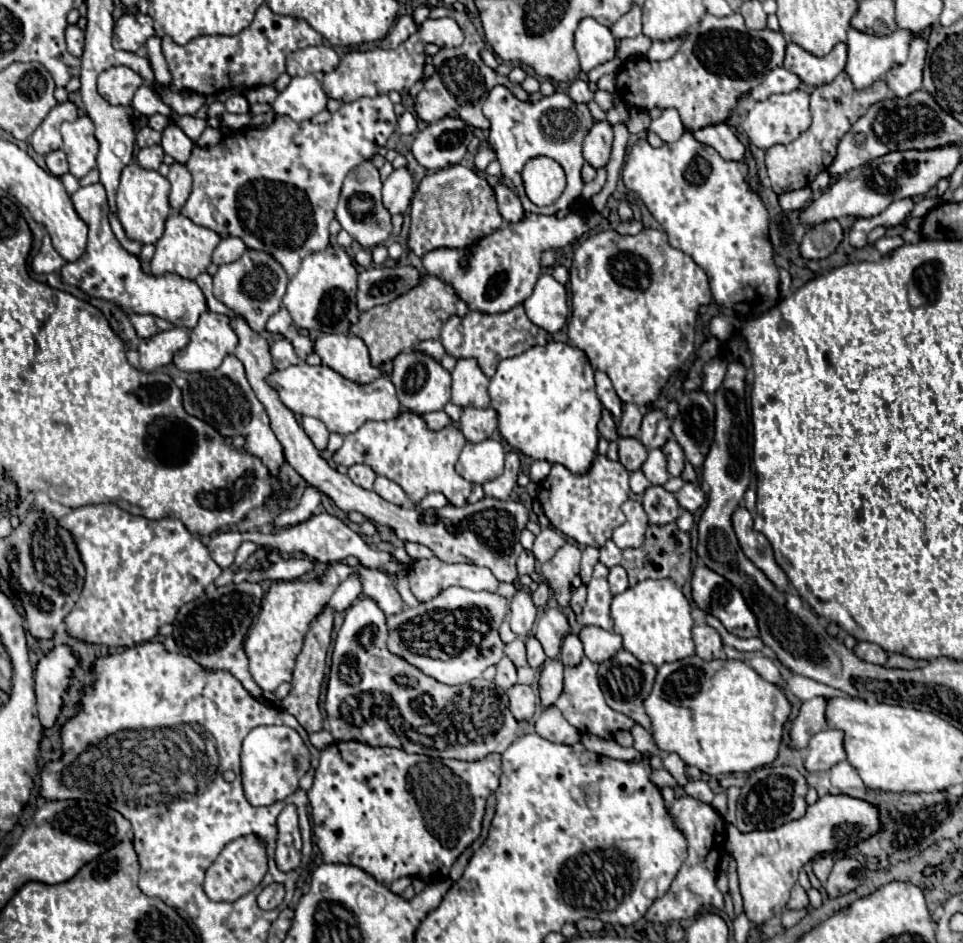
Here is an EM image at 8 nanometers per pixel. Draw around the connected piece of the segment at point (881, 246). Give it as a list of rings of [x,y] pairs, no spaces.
[[[894,235],[894,237],[882,237],[882,239],[876,241],[876,249],[878,249],[882,255],[890,253],[890,249],[896,249],[898,245],[902,245],[902,237],[900,237],[900,235]]]

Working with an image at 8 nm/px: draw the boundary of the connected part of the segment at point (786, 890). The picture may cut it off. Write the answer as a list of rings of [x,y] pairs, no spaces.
[[[824,795],[814,805],[808,805],[808,811],[802,819],[788,821],[786,825],[780,825],[778,829],[770,829],[770,831],[742,833],[732,823],[728,823],[726,825],[726,851],[730,855],[734,855],[734,861],[738,867],[736,871],[738,871],[738,879],[740,879],[740,893],[744,899],[744,913],[748,915],[748,919],[752,923],[764,925],[770,917],[778,915],[786,907],[786,903],[790,899],[790,891],[792,891],[794,883],[798,881],[798,871],[802,869],[802,865],[806,861],[810,861],[818,853],[846,851],[876,831],[878,831],[878,809],[874,809],[874,805],[870,805],[862,799],[844,797],[844,795]]]

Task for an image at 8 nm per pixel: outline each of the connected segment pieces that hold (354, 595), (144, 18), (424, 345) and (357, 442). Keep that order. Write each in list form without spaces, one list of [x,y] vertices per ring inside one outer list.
[[[350,575],[344,583],[340,583],[340,587],[334,591],[332,599],[330,599],[330,607],[334,611],[344,611],[348,609],[358,597],[362,595],[362,587],[360,587],[360,581],[358,581],[358,575]]]
[[[124,13],[114,25],[114,47],[124,51],[140,51],[154,35],[153,19],[142,13]]]
[[[426,339],[426,341],[420,341],[414,349],[422,349],[422,353],[430,353],[430,357],[434,357],[436,361],[442,359],[442,355],[446,353],[442,343],[438,339]]]
[[[404,411],[394,421],[366,421],[358,431],[344,435],[344,445],[334,453],[334,461],[346,467],[356,463],[370,465],[376,475],[396,481],[412,503],[418,503],[428,493],[440,491],[446,495],[448,503],[462,507],[474,487],[474,483],[460,477],[454,469],[464,443],[464,433],[456,425],[446,425],[440,431],[432,431],[420,415]]]

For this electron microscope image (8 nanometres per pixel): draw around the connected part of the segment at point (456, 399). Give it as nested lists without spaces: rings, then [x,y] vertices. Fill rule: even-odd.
[[[458,359],[452,371],[452,403],[466,407],[488,407],[490,379],[484,375],[476,359]]]

